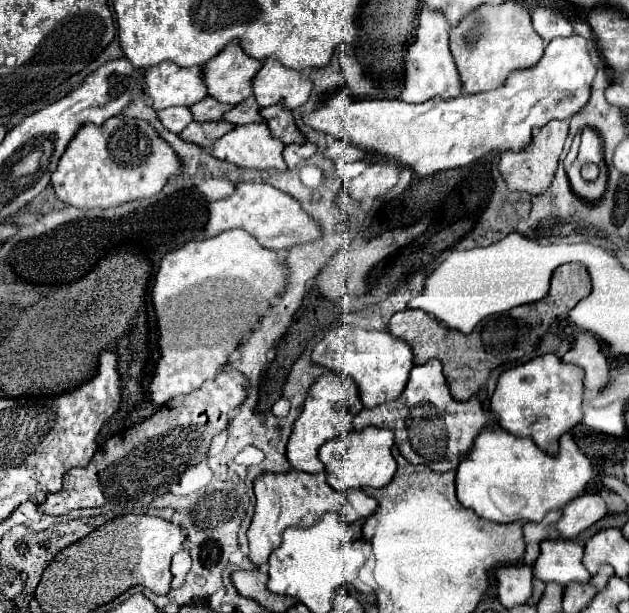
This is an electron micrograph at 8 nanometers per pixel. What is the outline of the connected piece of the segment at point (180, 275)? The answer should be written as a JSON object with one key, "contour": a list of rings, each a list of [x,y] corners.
{"contour":[[[241,229],[223,231],[211,239],[191,241],[181,249],[167,253],[161,259],[161,267],[155,275],[151,299],[159,329],[159,359],[155,363],[153,377],[149,381],[149,401],[153,405],[165,405],[177,395],[191,393],[221,373],[229,355],[239,347],[239,339],[249,335],[257,327],[259,319],[269,309],[269,299],[283,293],[287,283],[287,269],[277,259],[275,251],[263,249],[255,237]]]}

